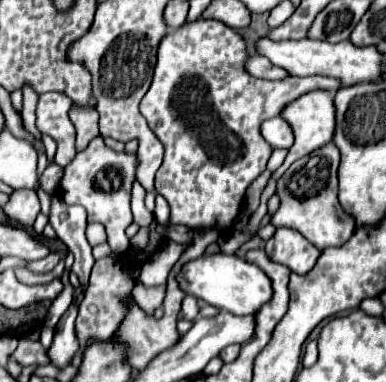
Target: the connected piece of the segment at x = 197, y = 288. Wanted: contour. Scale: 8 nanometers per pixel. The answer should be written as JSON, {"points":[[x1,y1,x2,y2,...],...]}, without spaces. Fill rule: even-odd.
{"points":[[204,254,196,260,190,260,182,264,180,272,176,274,178,286,192,294,194,298,218,308,232,312,236,316,244,314,256,314,262,304,266,304,272,298,272,284,270,278,254,264,246,262,244,258,238,258,234,254]]}

